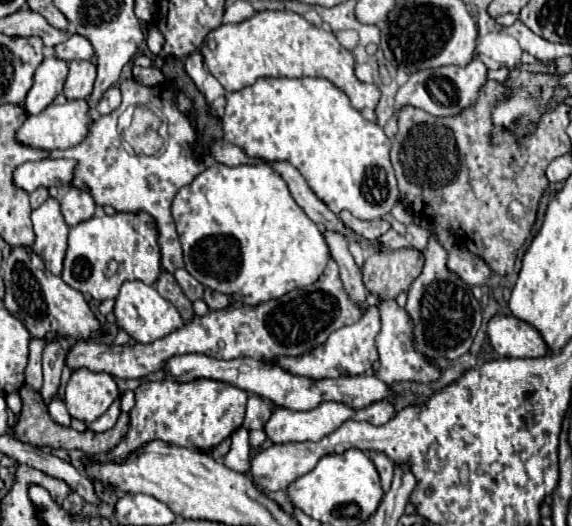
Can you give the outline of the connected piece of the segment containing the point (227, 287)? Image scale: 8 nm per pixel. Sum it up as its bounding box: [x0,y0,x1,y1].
[172,164,330,306]

